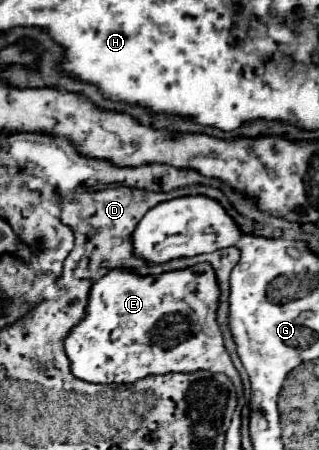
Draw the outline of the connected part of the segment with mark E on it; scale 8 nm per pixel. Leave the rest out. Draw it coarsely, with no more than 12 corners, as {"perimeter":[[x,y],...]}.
{"perimeter":[[209,262],[91,288],[65,340],[87,382],[241,380]]}

